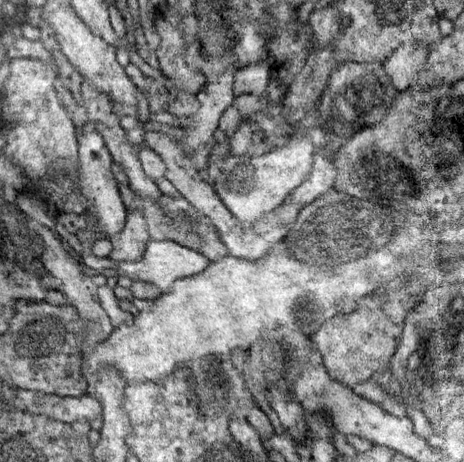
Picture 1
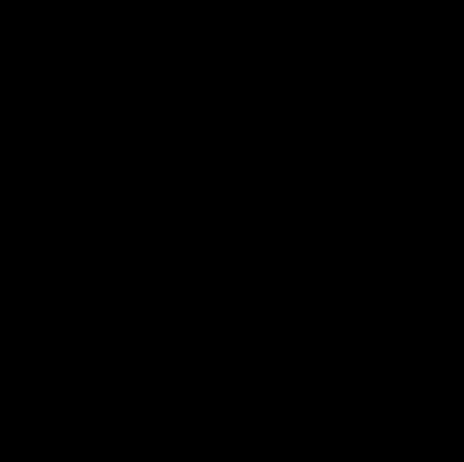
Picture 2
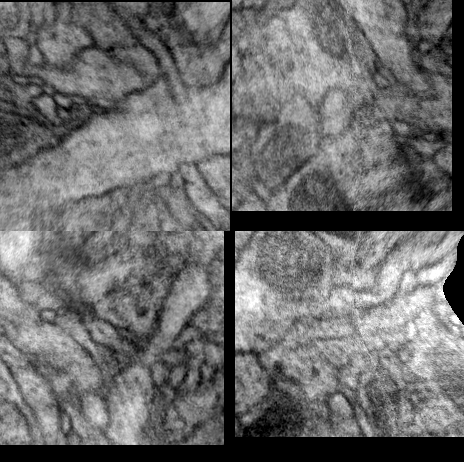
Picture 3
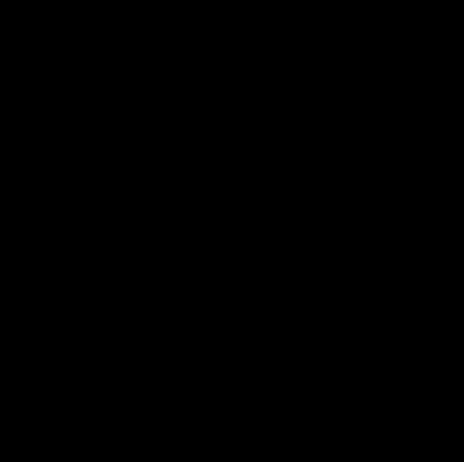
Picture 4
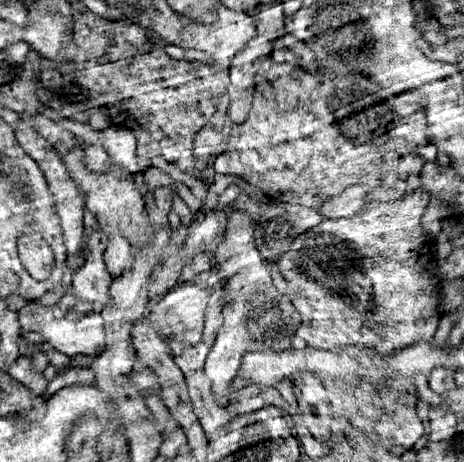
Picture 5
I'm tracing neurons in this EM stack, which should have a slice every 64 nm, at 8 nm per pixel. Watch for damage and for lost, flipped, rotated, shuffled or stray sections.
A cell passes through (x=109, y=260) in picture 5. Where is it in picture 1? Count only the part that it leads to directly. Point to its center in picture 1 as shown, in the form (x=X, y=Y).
(x=154, y=169)

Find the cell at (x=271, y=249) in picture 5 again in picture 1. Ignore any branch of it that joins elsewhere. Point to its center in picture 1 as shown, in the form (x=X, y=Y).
(x=354, y=96)

